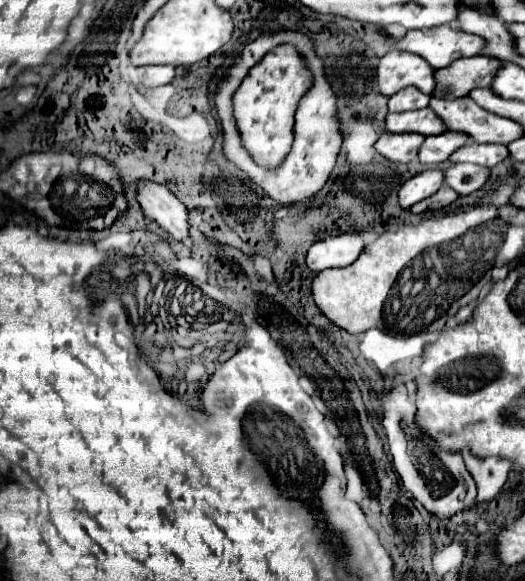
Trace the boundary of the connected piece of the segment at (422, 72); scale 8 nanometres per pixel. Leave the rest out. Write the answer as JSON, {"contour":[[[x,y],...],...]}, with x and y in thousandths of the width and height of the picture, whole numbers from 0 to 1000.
{"contour":[[[745,86],[722,103],[718,145],[722,158],[733,165],[749,165],[775,148],[790,148],[802,158],[821,162],[829,151],[829,117],[821,117],[802,96]]]}

